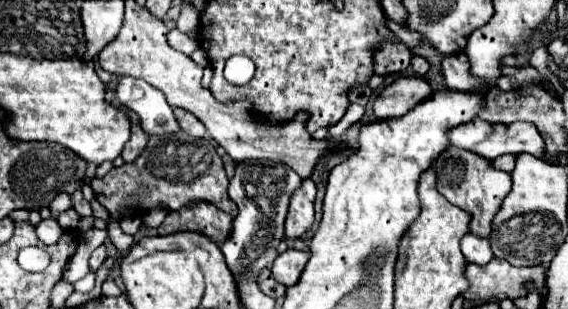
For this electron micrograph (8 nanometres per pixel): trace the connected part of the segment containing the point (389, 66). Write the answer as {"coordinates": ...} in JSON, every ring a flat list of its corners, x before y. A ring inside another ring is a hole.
{"coordinates":[[385,42,381,48,373,52,373,64,375,64,375,74,385,76,385,74,399,74,403,72,411,62,411,52,403,42]]}

